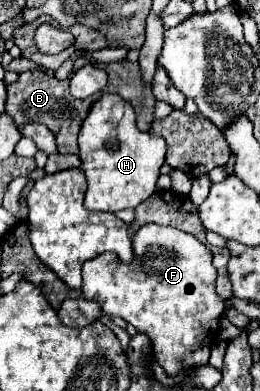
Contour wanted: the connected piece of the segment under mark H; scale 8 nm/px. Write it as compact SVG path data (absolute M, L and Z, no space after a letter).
M103 94L81 126L79 158L87 178L87 210L117 212L139 206L155 192L159 168L165 162L165 140L137 128L135 112L127 100L117 94Z

